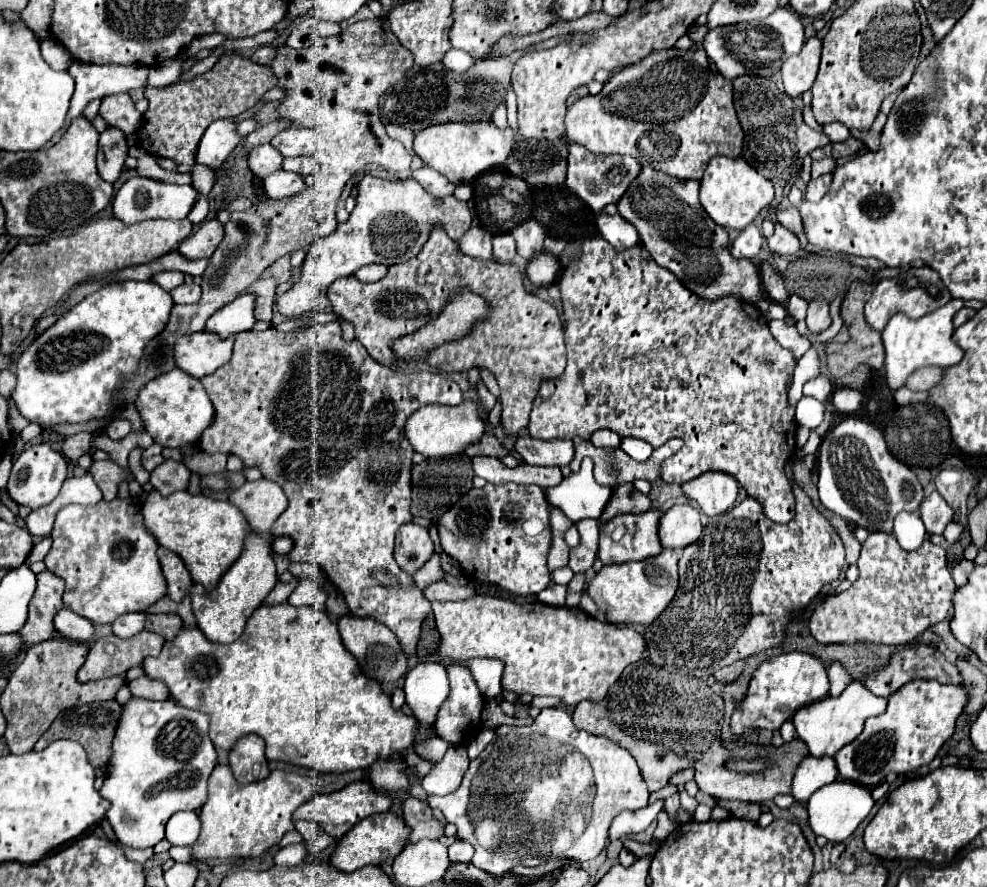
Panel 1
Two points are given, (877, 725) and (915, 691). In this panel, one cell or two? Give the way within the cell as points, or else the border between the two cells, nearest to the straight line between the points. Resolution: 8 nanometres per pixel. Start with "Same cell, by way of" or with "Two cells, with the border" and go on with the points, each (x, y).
Same cell, by way of (902, 717)

